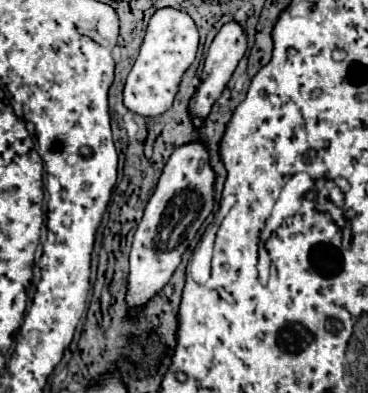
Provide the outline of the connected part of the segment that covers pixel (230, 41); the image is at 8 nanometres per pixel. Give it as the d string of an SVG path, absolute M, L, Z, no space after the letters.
M235 20L223 24L223 28L217 32L217 36L213 38L213 42L211 42L211 46L209 46L209 54L207 54L207 58L205 58L205 68L203 68L201 84L199 84L195 96L193 96L191 104L189 104L189 110L195 114L195 124L197 124L197 126L201 124L199 118L207 116L209 110L211 110L211 106L213 106L213 102L221 96L225 84L229 82L229 78L231 78L231 74L233 74L237 62L243 58L245 50L247 50L245 26L241 26L241 24L235 22Z

